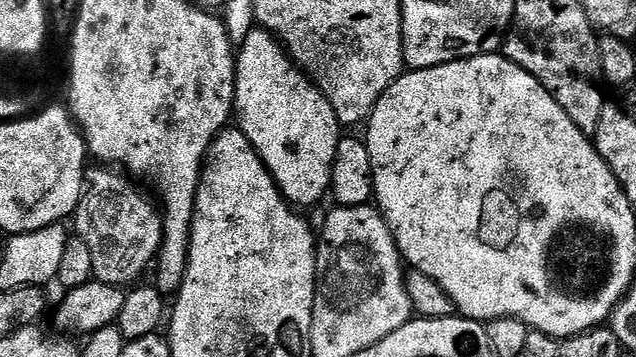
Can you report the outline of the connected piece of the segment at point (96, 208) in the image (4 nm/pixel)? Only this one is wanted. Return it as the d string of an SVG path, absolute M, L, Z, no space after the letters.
M94 165L87 170L72 224L78 230L75 231L77 238L88 245L94 279L126 289L137 284L141 280L138 278L149 267L151 270L158 258L158 251L162 248L162 216L155 200L153 203L148 196L138 192L139 184L133 178L117 173L122 174L102 165Z

